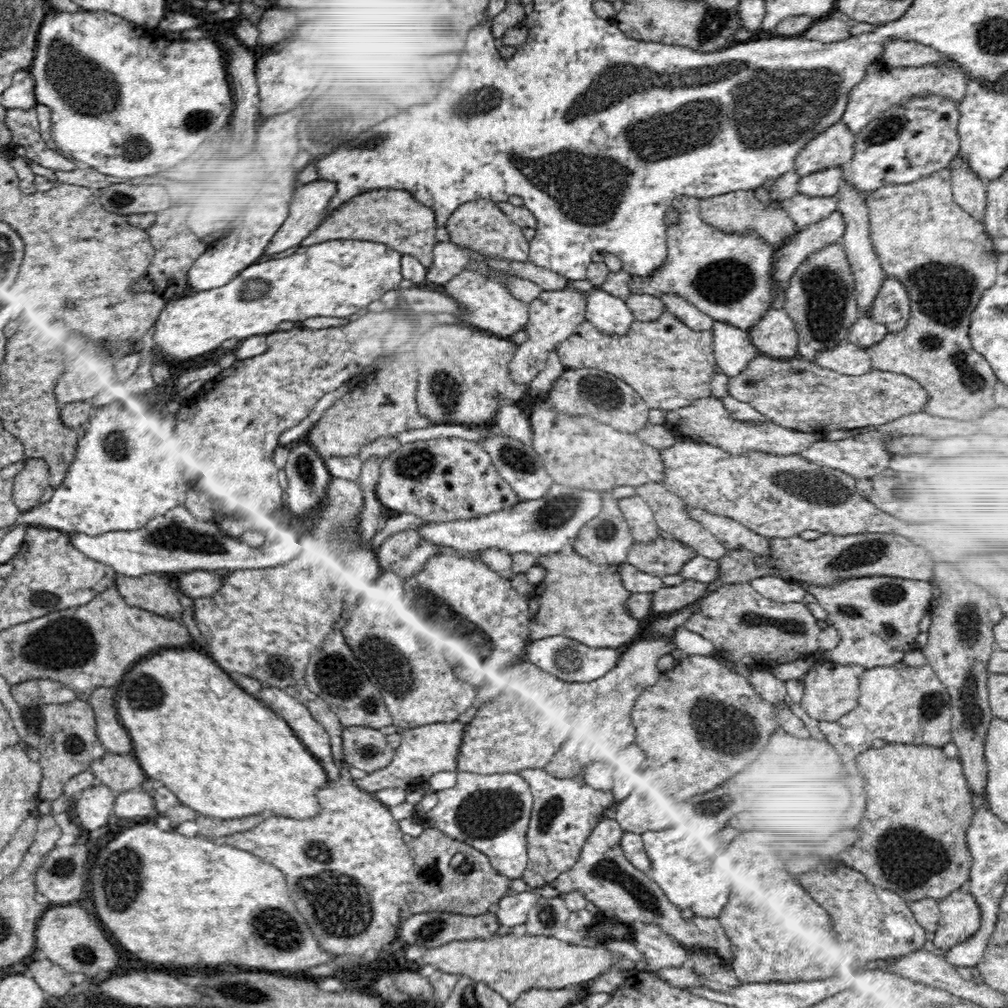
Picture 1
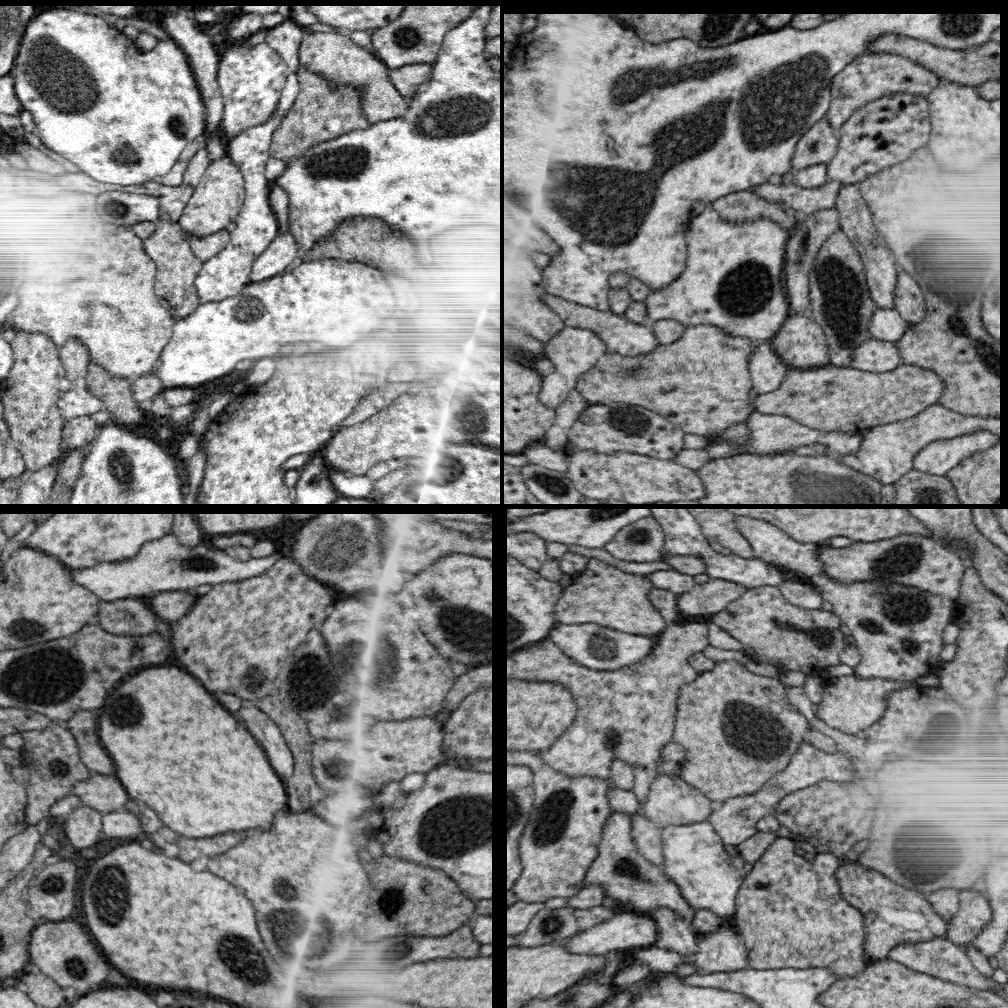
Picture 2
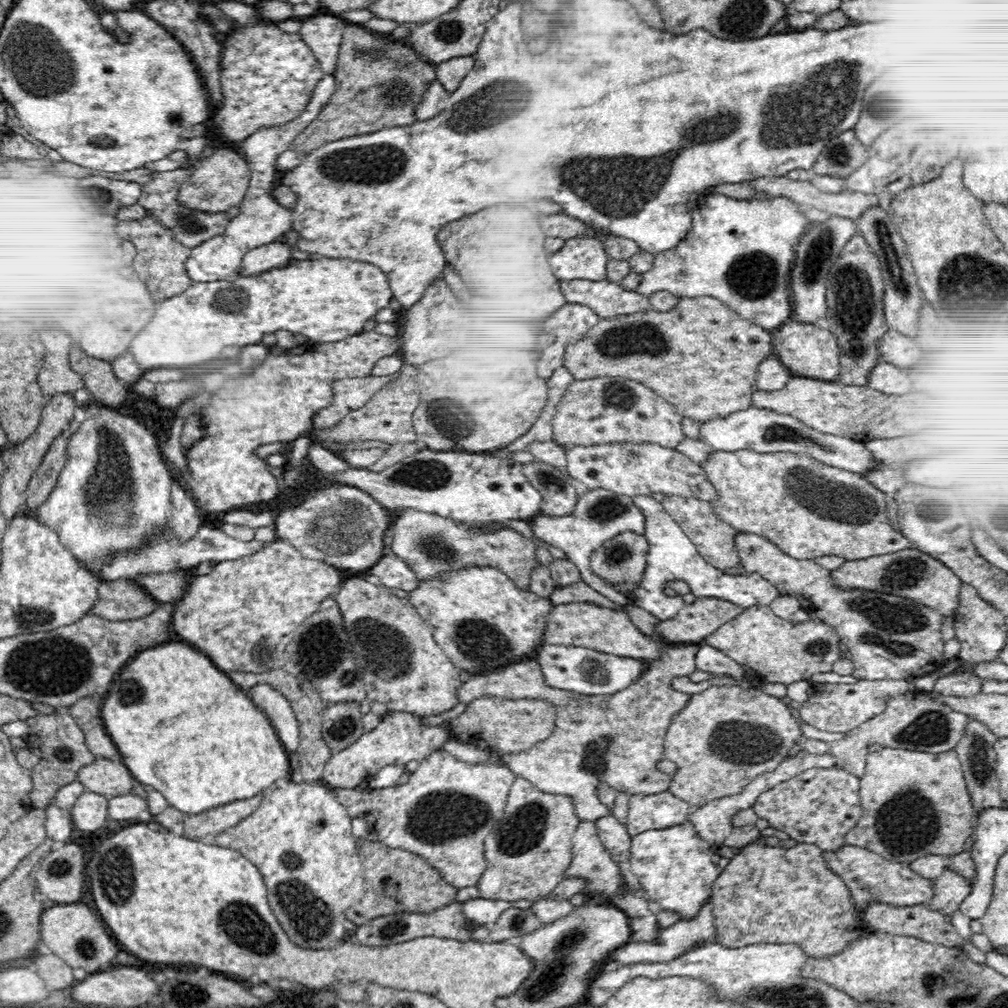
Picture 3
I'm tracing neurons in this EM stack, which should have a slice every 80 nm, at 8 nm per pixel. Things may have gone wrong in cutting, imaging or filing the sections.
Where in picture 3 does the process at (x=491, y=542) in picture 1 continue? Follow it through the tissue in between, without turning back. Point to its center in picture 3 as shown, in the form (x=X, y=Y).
(x=603, y=513)

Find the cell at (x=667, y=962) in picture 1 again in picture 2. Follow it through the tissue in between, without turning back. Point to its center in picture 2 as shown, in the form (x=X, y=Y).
(x=674, y=935)

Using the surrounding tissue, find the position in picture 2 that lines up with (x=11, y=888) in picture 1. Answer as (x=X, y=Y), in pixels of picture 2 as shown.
(x=5, y=904)

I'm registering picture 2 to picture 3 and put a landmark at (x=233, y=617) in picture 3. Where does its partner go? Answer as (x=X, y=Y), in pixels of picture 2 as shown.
(x=228, y=638)

